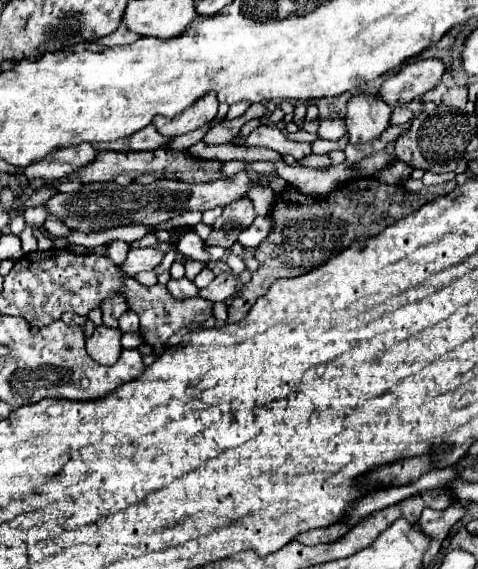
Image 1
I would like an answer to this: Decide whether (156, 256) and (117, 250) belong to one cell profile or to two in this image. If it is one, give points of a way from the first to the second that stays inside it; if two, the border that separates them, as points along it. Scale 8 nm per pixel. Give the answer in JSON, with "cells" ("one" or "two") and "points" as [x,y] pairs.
{"cells":"two","points":[[128,277],[128,273],[122,268],[122,266],[124,265],[129,249],[131,248]]}

